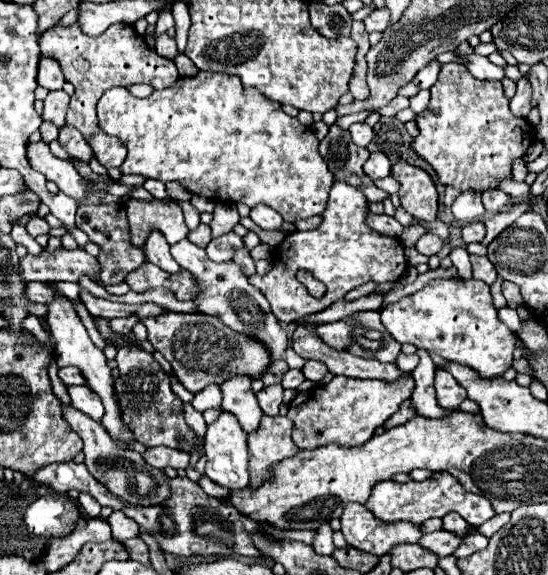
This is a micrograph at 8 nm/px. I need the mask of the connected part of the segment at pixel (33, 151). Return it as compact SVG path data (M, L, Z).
M28 142L26 156L36 172L42 172L46 180L52 180L64 194L72 196L74 200L82 200L86 194L90 194L90 190L94 190L94 184L82 180L72 162L56 158L46 142Z

